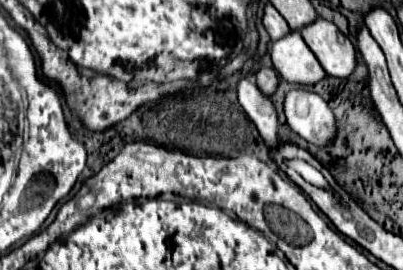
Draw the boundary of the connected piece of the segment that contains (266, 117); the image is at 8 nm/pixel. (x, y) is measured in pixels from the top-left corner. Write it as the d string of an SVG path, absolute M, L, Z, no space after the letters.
M242 78L238 82L238 102L244 108L244 112L248 114L248 118L256 124L264 144L270 150L276 150L280 146L280 138L278 138L278 116L274 110L274 104L270 102L270 98L266 98L254 82L250 82L248 78Z

